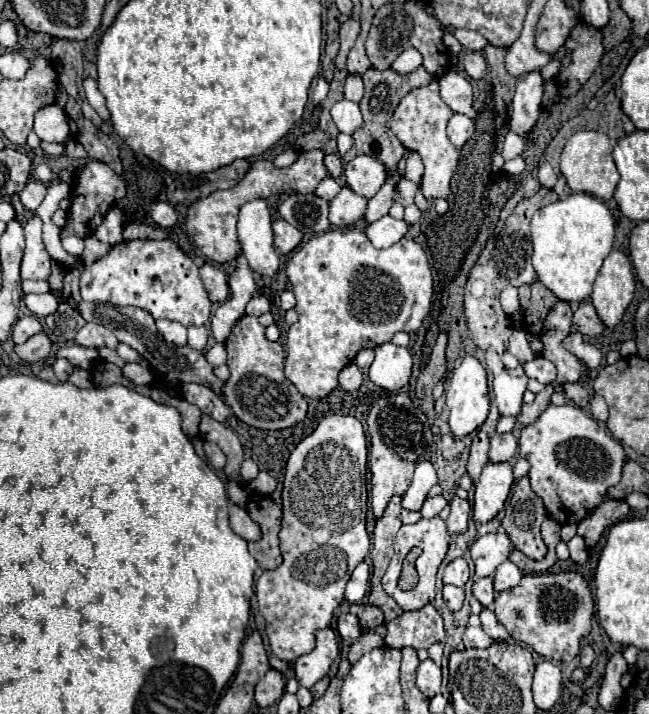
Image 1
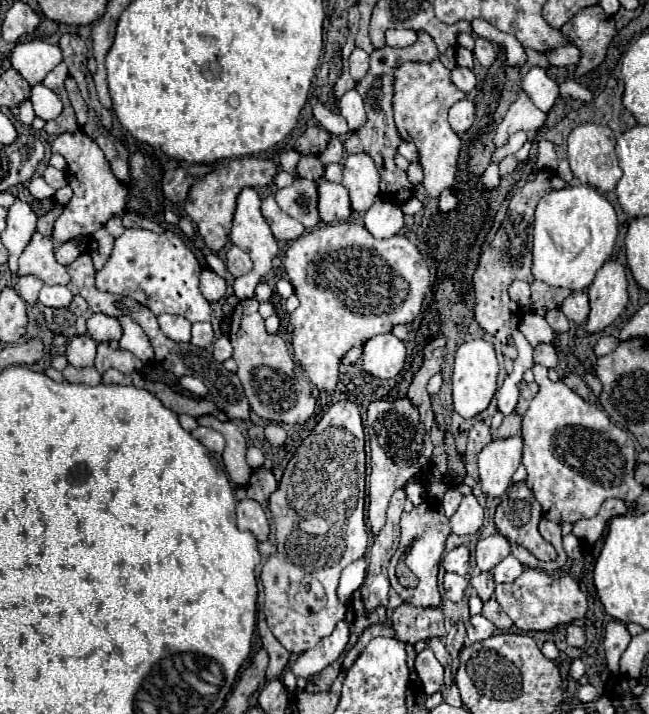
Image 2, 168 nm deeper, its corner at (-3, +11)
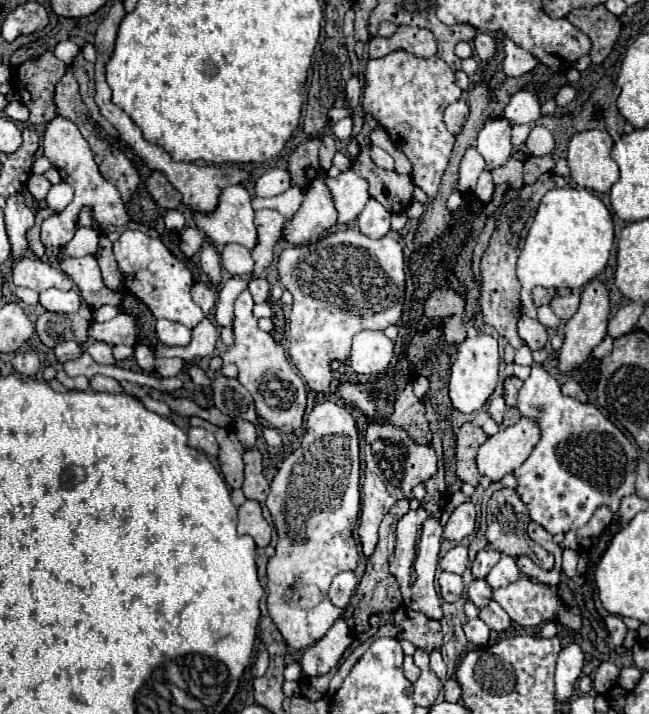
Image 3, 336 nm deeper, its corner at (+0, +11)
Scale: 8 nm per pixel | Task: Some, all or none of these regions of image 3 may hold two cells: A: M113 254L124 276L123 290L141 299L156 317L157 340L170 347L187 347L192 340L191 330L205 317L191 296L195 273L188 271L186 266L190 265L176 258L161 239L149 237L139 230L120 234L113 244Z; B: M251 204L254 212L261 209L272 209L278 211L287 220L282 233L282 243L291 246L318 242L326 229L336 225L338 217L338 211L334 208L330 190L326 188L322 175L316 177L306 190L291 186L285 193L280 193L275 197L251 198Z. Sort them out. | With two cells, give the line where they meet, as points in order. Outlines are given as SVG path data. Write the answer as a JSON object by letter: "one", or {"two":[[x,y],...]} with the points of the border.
{"A":{"two":[[156,319],[166,318],[180,322],[190,330]]},"B":{"two":[[305,190],[301,203],[289,220]]}}

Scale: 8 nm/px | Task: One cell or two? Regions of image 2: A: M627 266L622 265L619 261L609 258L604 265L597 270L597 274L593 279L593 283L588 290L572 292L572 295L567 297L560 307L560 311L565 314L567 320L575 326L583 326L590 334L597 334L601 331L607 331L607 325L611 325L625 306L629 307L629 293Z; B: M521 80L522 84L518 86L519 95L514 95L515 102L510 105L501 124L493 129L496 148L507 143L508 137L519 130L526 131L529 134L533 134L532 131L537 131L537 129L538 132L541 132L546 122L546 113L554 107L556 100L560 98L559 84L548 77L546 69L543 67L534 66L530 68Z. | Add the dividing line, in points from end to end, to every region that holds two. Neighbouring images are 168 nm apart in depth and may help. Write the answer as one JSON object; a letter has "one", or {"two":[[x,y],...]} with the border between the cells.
{"A":{"two":[[586,290],[590,310],[584,324]]},"B":{"two":[[519,89],[521,88],[545,113]]}}

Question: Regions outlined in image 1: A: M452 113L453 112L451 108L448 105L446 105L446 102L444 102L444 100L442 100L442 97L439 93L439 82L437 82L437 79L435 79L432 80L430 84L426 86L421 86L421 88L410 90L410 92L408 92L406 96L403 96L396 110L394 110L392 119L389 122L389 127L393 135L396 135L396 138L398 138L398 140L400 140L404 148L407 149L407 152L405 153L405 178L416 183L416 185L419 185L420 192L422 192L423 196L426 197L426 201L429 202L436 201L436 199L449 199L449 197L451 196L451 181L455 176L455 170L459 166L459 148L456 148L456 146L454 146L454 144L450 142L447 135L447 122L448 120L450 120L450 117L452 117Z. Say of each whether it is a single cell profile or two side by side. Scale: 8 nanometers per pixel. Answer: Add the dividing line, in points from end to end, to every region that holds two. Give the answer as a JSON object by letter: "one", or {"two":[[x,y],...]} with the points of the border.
{"A":{"two":[[407,151],[413,150],[423,163],[423,172],[419,184]]}}

